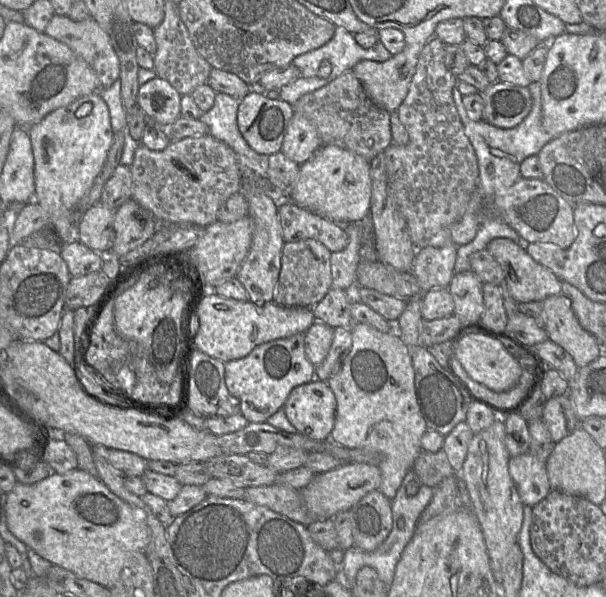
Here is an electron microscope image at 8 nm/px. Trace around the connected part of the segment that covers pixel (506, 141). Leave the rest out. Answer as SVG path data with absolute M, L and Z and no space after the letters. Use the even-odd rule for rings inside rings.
M539 81L531 82L528 87L532 97L532 108L526 118L516 127L503 129L492 124L471 120L463 105L463 95L458 90L457 84L453 87L453 99L460 120L464 126L464 132L469 138L477 157L479 168L478 188L483 197L483 213L481 212L480 225L474 239L464 245L457 246L457 255L454 273L470 270L470 257L473 253L486 249L488 243L495 238L509 238L525 245L518 233L506 224L502 219L493 214L493 199L505 193L521 177L520 165L529 156L537 155L539 151L554 137L547 133L542 126L542 100L541 84Z

